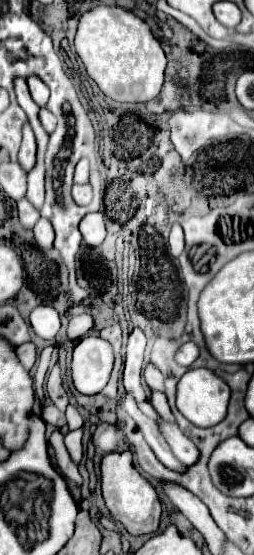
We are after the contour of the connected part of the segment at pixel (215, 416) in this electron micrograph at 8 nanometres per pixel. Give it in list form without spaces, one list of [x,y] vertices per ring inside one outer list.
[[[189,369],[177,383],[177,409],[197,427],[223,421],[229,401],[227,383],[209,369]]]

